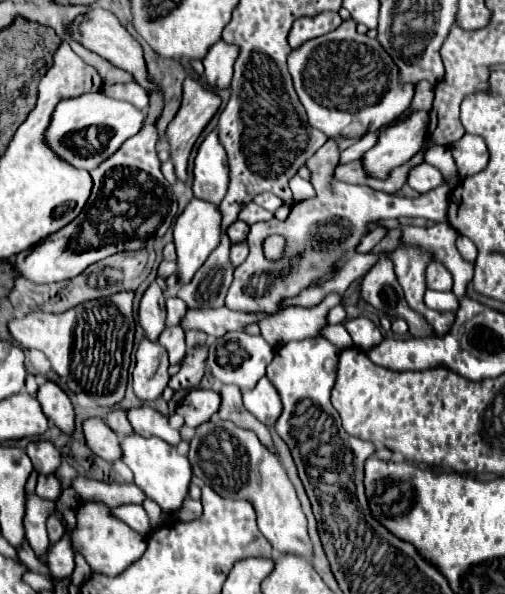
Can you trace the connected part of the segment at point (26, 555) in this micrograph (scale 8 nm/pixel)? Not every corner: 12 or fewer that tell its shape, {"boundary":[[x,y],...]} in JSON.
{"boundary":[[26,539],[17,553],[29,570],[51,578],[48,567],[37,559]]}

